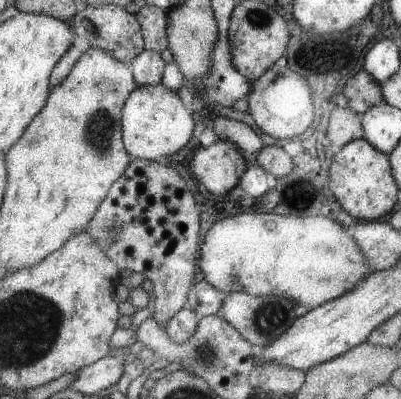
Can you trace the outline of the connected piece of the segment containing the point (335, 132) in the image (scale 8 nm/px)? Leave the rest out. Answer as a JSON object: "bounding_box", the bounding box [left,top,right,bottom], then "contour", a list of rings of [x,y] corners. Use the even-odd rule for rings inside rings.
{"bounding_box":[326,107,366,147],"contour":[[[336,107],[329,116],[326,135],[332,144],[345,147],[349,142],[365,138],[366,129],[362,122],[363,115],[350,107]]]}

